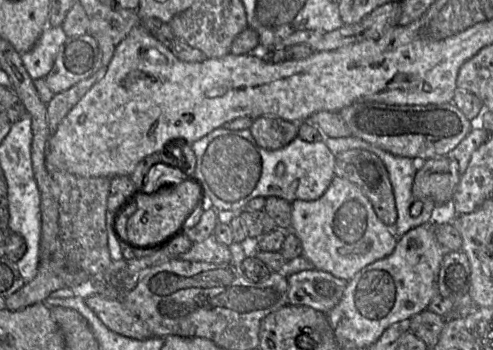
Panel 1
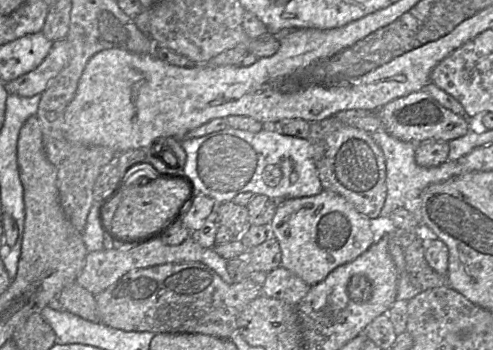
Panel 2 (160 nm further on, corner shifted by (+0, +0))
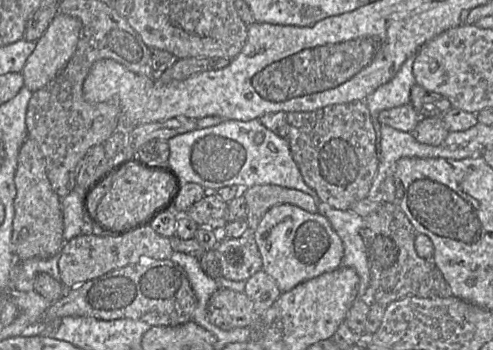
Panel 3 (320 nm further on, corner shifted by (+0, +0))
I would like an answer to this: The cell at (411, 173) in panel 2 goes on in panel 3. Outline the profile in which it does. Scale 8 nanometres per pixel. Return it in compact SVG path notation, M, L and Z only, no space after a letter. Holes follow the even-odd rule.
M388 125L380 129L380 163L371 186L368 199L380 192L380 186L389 176L393 176L396 162L404 157L445 158L461 160L474 157L475 153L465 148L450 149L446 145L431 146L418 142L410 132L397 130Z

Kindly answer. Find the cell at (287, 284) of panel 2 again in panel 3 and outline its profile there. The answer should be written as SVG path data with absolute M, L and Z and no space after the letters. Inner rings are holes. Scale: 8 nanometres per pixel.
M263 270L245 281L244 293L252 300L255 311L260 315L282 294L275 280Z

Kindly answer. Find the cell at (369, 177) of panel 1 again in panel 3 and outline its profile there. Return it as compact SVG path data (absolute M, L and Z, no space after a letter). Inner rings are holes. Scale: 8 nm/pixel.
M364 101L330 105L309 112L286 113L289 125L288 135L290 151L304 182L312 188L322 202L331 207L347 211L360 200L368 197L379 167L379 153L376 143L376 131Z

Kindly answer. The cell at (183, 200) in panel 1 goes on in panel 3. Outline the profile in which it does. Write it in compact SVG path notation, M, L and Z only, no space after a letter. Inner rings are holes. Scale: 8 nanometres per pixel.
M137 165L122 168L112 177L110 189L100 200L93 220L106 228L121 229L141 221L164 205L175 189L173 178L164 172L150 171Z

